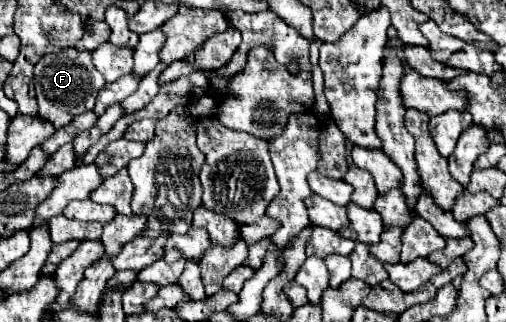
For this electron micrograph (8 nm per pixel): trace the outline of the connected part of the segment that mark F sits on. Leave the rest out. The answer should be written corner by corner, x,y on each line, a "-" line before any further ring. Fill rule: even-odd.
62,49
60,53
52,53
40,59
34,83
40,107
38,113
56,129
68,125
76,115
94,109
96,95
106,85
104,75
92,65
92,53
78,49

